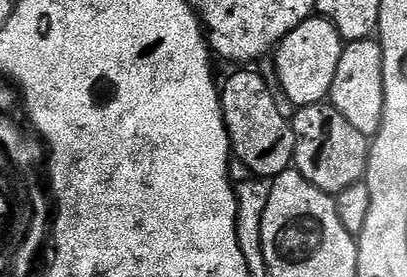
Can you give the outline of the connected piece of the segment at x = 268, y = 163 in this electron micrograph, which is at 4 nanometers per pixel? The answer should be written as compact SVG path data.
M235 69L221 83L223 116L229 133L233 155L249 165L252 176L274 179L292 170L295 161L295 130L291 128L289 115L279 108L276 92L255 69Z

